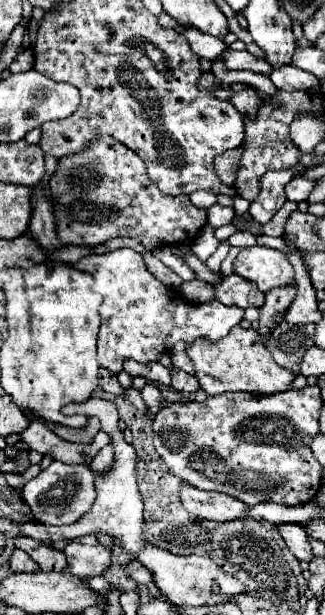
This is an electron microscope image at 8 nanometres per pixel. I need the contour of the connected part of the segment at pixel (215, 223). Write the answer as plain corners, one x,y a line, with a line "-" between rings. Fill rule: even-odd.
216,203
216,205
212,205
208,209
208,225
214,227
214,229
232,223
232,219
234,219
234,210
232,207
225,207

